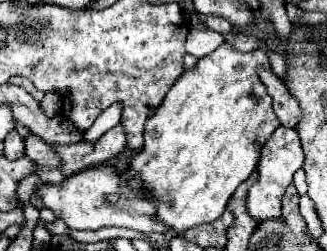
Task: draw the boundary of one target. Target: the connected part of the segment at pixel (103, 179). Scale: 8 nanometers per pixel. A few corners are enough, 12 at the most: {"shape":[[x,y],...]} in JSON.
{"shape":[[115,166],[33,190],[73,230],[163,232],[155,204],[127,196]]}

